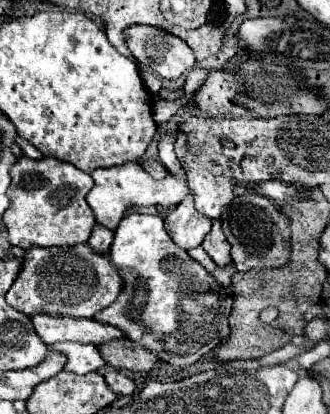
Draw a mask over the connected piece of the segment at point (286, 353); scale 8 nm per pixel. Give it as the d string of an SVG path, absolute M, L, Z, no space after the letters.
M288 343L283 348L261 357L260 360L266 365L271 366L277 362L283 362L291 359L291 357L293 357L293 355L297 355L299 351L303 351L303 349L299 349L299 347L293 347L292 343Z

